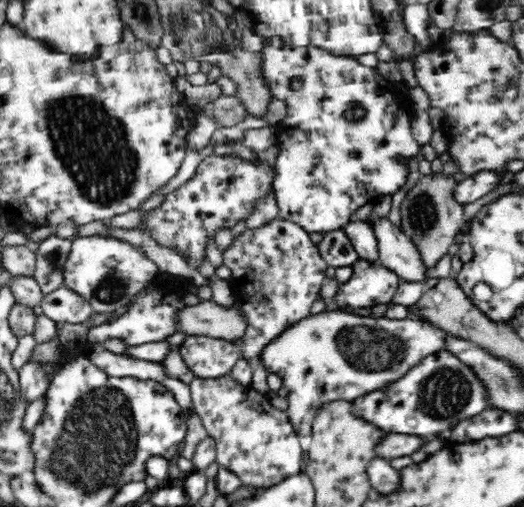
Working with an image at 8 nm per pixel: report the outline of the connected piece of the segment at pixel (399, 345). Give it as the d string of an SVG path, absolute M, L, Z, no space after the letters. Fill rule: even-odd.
M339 308L325 310L313 317L300 320L298 325L286 330L275 342L261 353L268 372L278 373L283 378L283 385L290 391L289 408L285 410L294 432L298 436L311 434L311 422L314 411L332 400L356 401L358 398L386 389L396 380L406 377L410 370L417 368L426 358L447 350L447 332L433 326L423 319L379 319L350 315Z

